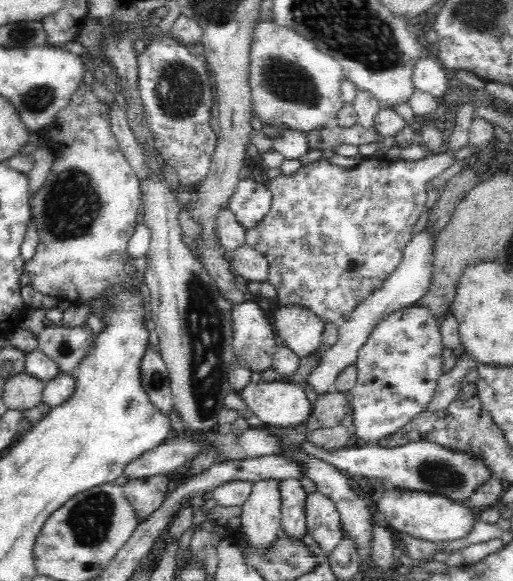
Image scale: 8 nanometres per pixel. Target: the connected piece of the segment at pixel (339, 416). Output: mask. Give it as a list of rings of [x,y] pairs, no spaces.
[[[330,390],[318,395],[312,405],[312,415],[321,422],[323,427],[333,427],[346,423],[346,416],[350,413],[348,401],[344,394]]]

